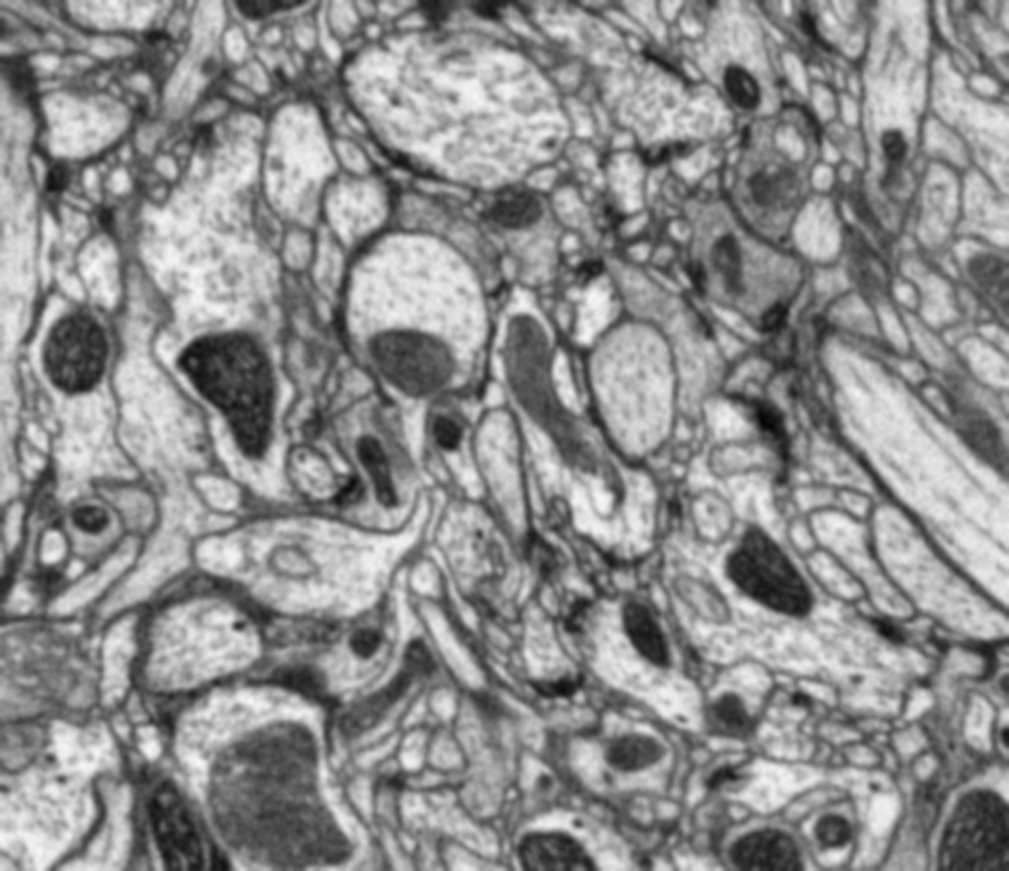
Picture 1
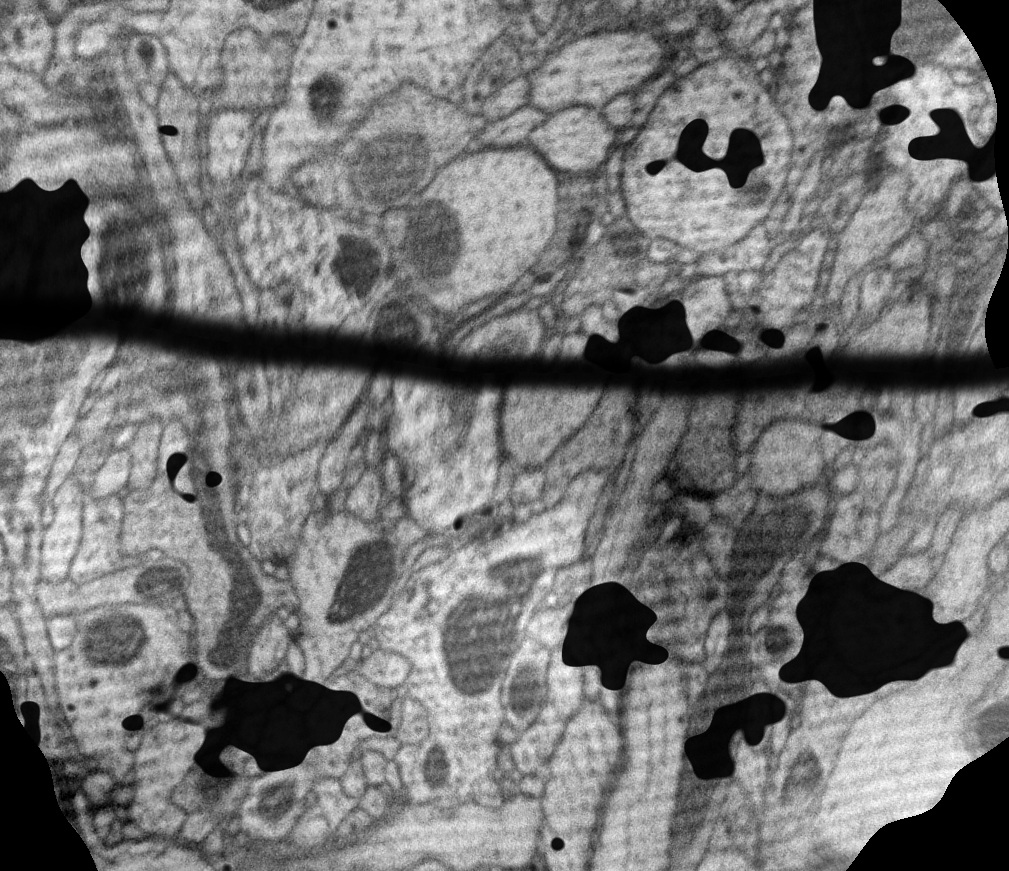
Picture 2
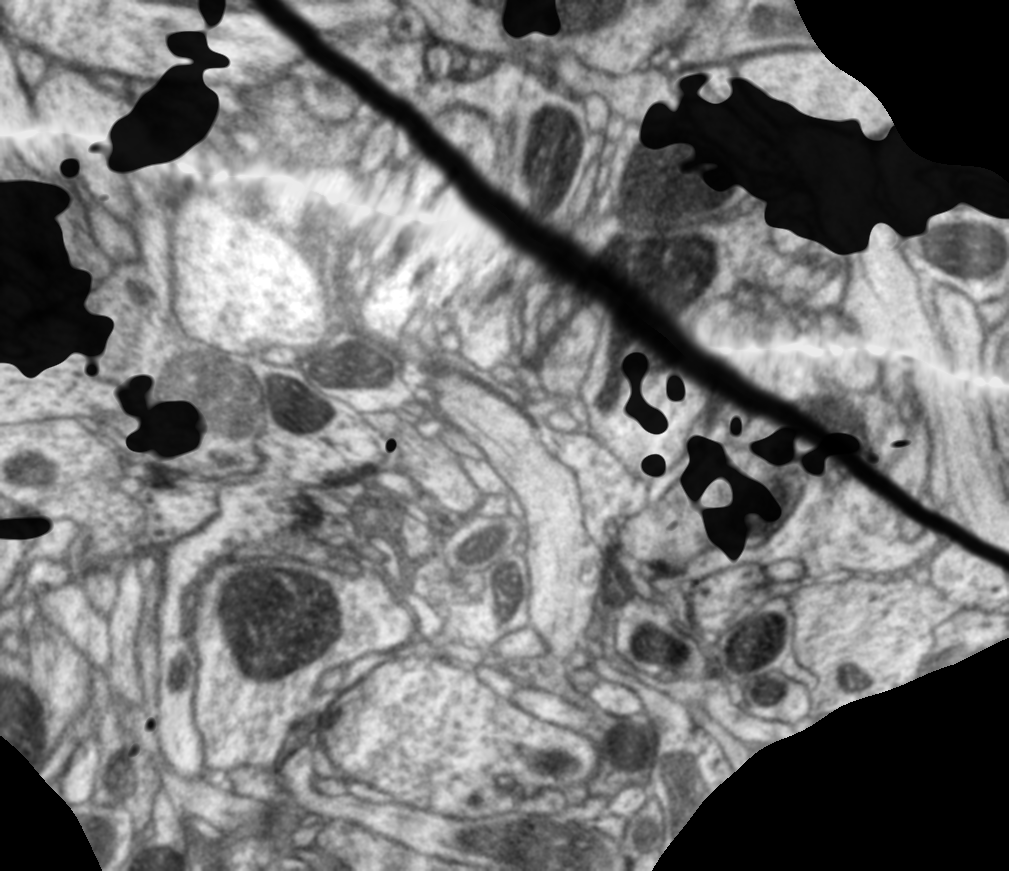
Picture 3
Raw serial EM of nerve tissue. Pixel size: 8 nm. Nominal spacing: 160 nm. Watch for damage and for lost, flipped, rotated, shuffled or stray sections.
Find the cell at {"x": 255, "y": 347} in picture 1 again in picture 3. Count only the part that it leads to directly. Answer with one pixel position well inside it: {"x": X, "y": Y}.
{"x": 49, "y": 385}

